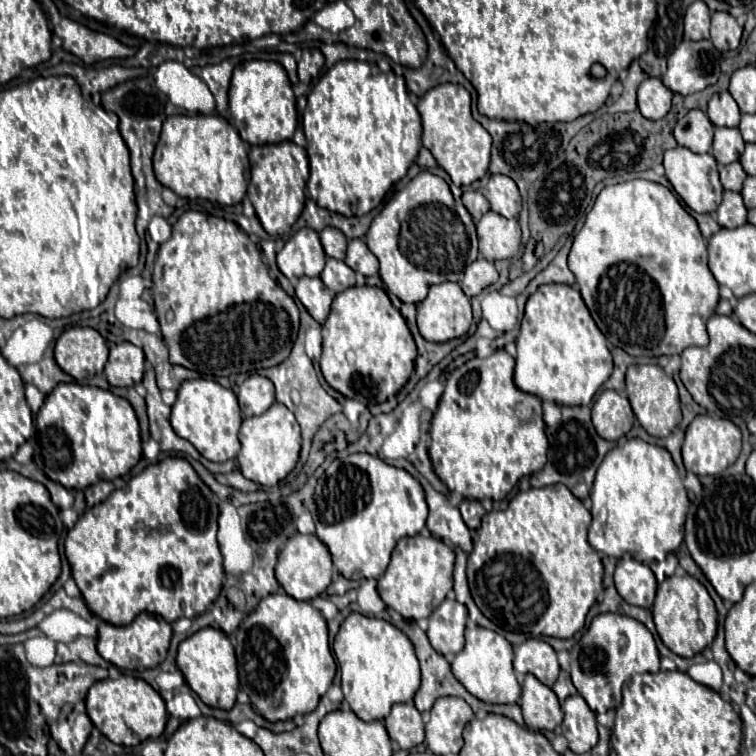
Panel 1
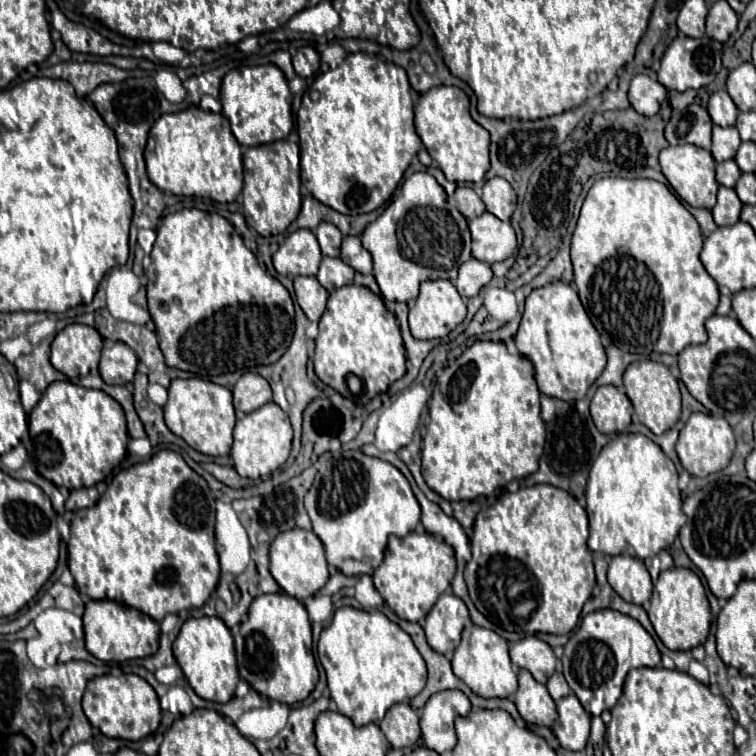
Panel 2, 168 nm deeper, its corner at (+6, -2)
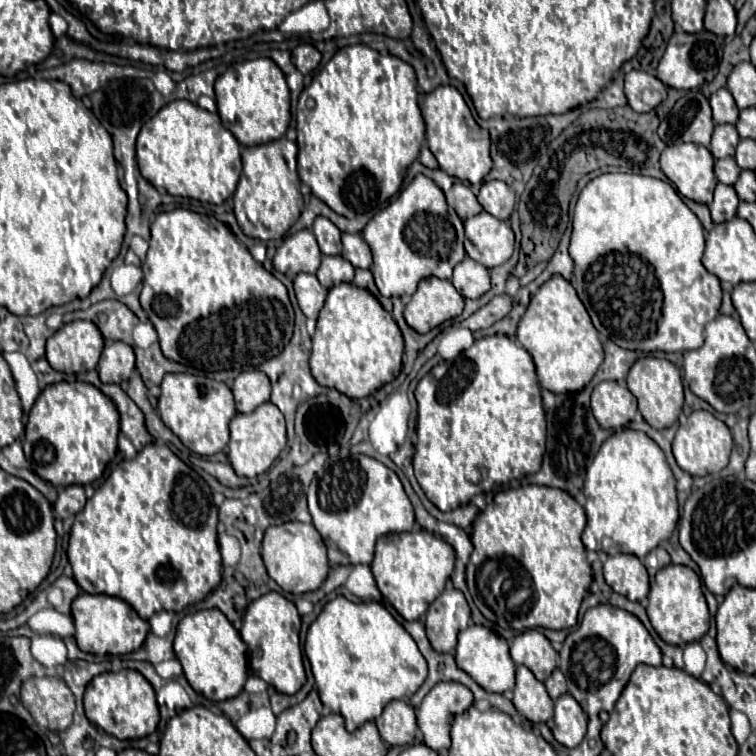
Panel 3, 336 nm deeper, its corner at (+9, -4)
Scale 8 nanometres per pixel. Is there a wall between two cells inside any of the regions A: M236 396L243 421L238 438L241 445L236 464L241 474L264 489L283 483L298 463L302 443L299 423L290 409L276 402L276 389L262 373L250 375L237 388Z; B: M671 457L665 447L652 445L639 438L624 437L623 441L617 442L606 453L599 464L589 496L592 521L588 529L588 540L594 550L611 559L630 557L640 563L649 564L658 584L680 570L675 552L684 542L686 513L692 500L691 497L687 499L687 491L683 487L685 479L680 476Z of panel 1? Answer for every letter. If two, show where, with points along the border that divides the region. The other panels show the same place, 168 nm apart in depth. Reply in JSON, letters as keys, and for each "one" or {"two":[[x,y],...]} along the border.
{"A":{"two":[[275,402],[259,414],[244,418]]},"B":{"two":[[674,553],[672,551],[662,560],[653,560],[649,564]]}}

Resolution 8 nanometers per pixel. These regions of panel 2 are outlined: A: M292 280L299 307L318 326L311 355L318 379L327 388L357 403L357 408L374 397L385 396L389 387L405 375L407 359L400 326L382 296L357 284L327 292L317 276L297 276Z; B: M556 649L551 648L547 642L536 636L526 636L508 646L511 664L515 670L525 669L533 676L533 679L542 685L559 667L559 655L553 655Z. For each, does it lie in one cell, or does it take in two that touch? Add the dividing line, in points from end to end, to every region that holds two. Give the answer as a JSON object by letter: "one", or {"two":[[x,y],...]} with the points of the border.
{"A":{"two":[[330,292],[325,308],[317,322]]},"B":"one"}

